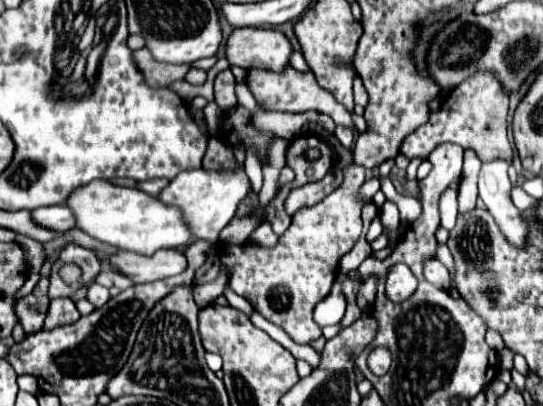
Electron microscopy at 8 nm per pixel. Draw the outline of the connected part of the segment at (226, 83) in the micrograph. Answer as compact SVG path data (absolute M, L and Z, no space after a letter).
M221 71L215 79L215 103L225 111L229 107L233 107L237 103L237 95L235 95L235 77L233 73Z

